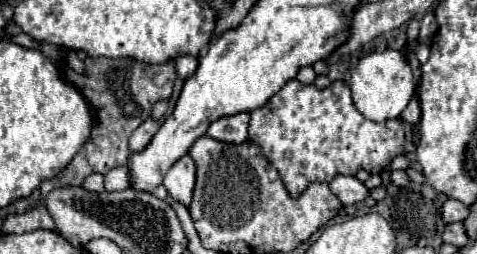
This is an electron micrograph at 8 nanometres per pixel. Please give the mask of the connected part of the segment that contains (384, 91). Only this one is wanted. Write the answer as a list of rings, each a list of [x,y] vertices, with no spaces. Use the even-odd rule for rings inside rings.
[[[394,49],[376,51],[366,57],[362,57],[350,77],[350,89],[356,109],[370,121],[386,121],[400,117],[400,113],[406,109],[408,101],[416,93],[416,83],[412,77],[412,69],[404,55]]]

